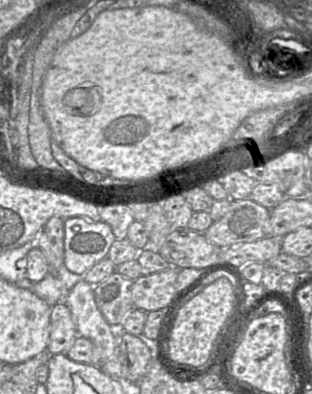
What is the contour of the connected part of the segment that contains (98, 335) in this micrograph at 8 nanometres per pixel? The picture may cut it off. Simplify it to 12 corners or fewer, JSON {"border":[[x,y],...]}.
{"border":[[82,278],[65,303],[78,336],[98,350],[95,366],[123,378],[119,334]]}

